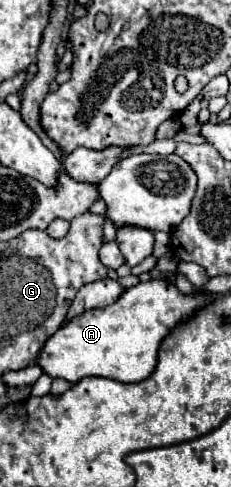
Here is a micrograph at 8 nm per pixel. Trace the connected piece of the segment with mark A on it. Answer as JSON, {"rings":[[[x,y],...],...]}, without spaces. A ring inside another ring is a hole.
{"rings":[[[145,281],[129,287],[113,305],[89,309],[61,325],[39,351],[37,365],[51,379],[65,379],[71,385],[83,377],[109,377],[121,383],[147,379],[157,365],[157,349],[163,337],[179,321],[191,317],[209,301],[205,293],[181,295],[167,281]]]}

